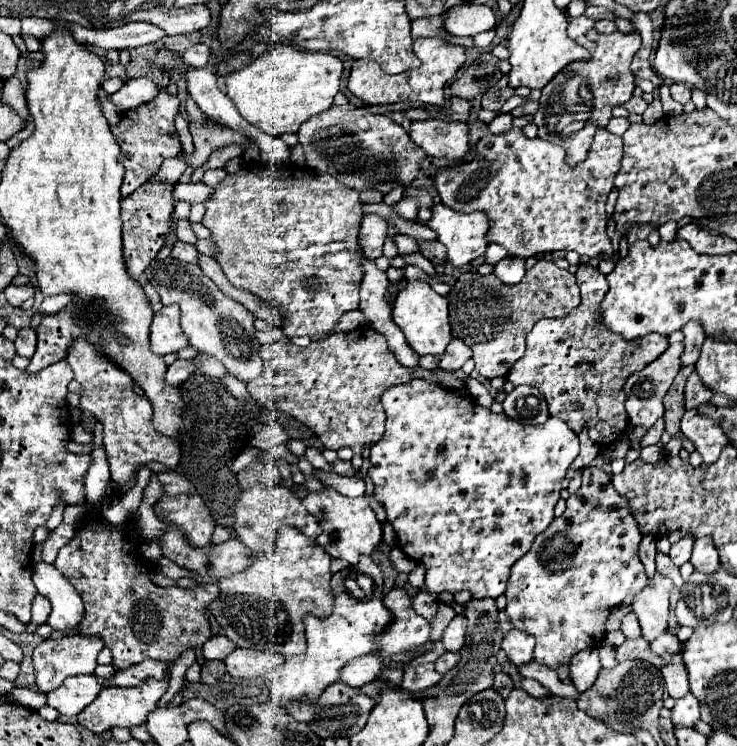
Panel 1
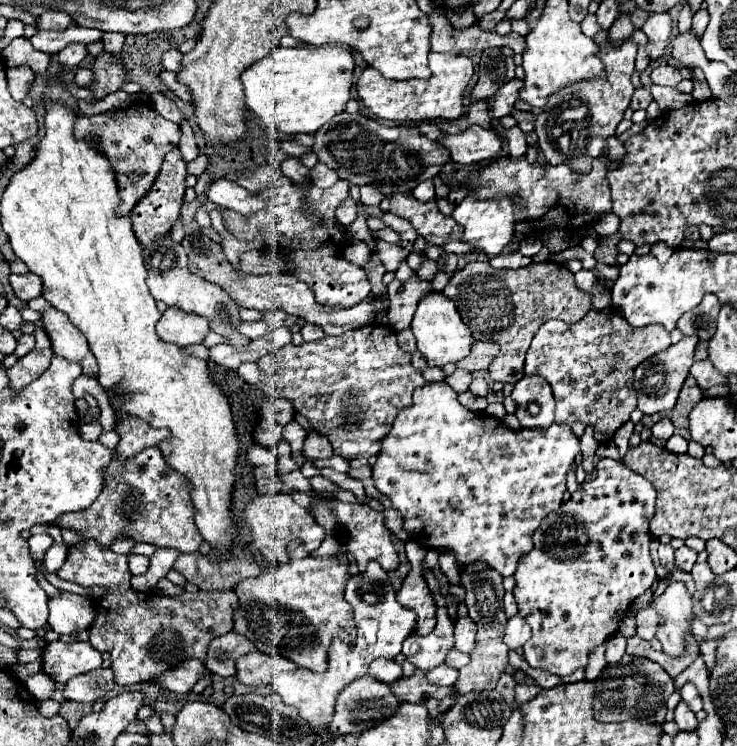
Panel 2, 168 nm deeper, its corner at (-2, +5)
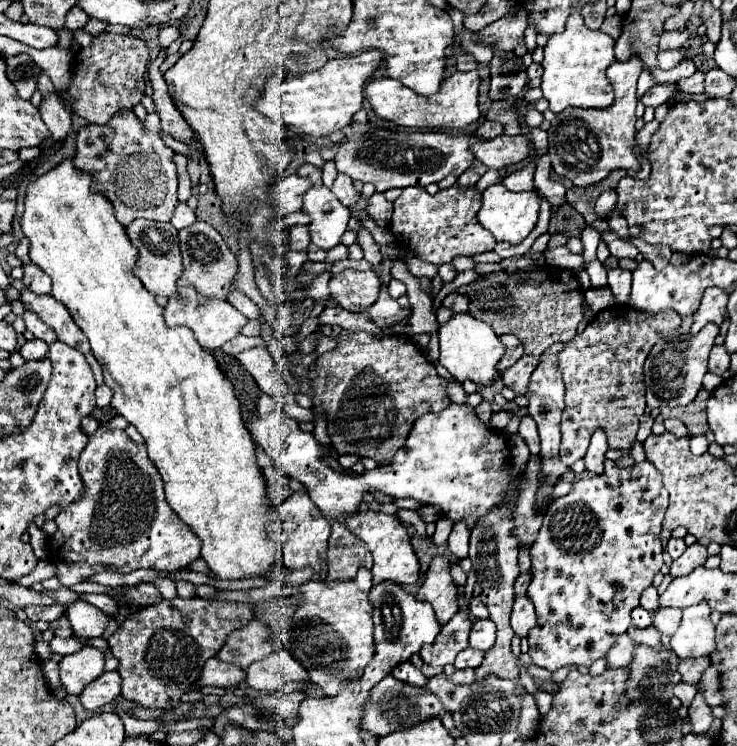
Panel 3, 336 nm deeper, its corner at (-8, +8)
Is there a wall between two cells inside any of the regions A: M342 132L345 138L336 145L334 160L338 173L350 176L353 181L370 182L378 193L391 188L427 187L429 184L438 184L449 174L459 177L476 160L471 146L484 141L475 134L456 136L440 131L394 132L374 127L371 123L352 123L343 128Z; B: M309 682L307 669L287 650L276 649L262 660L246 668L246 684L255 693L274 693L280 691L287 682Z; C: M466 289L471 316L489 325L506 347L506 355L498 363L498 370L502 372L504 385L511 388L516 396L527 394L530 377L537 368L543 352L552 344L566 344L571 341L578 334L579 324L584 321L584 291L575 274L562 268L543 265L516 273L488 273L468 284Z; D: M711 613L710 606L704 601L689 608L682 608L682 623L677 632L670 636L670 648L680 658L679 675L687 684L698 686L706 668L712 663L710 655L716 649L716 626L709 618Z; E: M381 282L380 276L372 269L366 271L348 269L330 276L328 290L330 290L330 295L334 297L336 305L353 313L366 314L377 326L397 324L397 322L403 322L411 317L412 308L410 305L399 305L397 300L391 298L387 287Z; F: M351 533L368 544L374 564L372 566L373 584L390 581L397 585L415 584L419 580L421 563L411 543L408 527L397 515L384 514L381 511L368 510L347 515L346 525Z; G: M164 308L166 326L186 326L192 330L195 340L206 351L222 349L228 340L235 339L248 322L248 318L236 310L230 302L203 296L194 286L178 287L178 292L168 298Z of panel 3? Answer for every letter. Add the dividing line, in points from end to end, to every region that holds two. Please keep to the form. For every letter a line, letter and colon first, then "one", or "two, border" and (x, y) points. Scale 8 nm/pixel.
A: one
B: one
C: two, border (500, 337), (503, 334), (513, 334), (523, 344), (522, 355), (511, 367), (502, 372)
D: two, border (709, 657), (698, 656), (680, 659)
E: two, border (382, 285), (378, 298), (366, 310), (361, 312)
F: one
G: one

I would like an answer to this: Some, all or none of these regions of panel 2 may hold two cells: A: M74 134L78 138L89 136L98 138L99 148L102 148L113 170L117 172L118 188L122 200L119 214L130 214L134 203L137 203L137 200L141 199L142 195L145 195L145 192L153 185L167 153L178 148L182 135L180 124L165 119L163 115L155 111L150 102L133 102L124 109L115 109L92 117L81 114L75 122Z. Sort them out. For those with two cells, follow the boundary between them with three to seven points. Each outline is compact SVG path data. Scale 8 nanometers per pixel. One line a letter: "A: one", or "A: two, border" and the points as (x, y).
A: one

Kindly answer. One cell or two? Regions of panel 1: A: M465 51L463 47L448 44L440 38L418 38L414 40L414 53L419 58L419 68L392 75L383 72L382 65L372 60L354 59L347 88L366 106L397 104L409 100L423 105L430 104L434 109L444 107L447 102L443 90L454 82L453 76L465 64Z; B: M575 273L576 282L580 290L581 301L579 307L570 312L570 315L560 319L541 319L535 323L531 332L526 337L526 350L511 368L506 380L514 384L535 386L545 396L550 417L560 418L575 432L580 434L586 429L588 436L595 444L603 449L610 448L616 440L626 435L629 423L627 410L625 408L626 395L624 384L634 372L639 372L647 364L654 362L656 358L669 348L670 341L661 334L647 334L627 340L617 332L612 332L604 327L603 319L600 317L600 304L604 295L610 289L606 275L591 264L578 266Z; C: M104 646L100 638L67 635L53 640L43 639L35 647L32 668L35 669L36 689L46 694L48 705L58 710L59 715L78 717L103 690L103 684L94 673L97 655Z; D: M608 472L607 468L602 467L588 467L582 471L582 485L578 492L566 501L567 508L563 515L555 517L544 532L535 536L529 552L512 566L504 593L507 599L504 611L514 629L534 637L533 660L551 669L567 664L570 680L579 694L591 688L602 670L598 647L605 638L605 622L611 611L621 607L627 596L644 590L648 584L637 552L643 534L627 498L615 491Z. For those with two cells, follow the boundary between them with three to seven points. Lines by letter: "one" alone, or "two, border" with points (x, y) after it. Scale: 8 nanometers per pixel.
A: one
B: one
C: two, border (93, 675), (79, 674), (68, 676), (46, 695)
D: two, border (597, 647), (587, 647), (579, 651), (570, 660), (570, 666)

